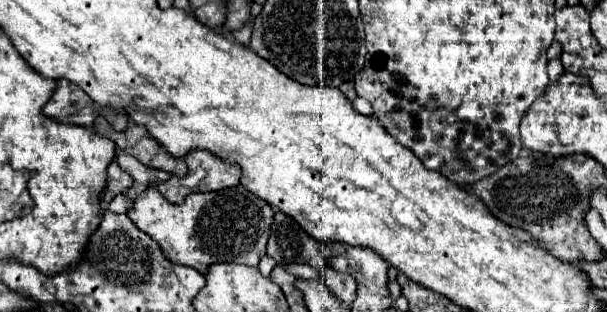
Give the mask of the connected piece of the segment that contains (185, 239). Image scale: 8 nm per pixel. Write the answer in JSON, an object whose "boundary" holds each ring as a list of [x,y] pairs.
{"boundary":[[[241,185],[227,189],[227,199],[225,191],[215,191],[215,193],[193,193],[191,197],[185,199],[183,205],[171,205],[159,191],[147,189],[145,195],[137,197],[133,201],[133,209],[127,213],[131,215],[131,221],[137,225],[139,231],[147,233],[151,239],[157,241],[157,245],[163,249],[163,255],[177,263],[177,265],[187,265],[197,269],[199,273],[207,273],[209,265],[213,263],[241,263],[241,265],[251,265],[257,267],[259,259],[265,255],[265,245],[271,233],[273,225],[273,207],[267,205],[263,199],[255,197]]]}

